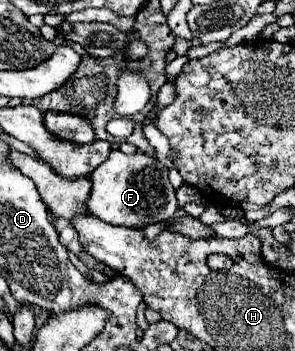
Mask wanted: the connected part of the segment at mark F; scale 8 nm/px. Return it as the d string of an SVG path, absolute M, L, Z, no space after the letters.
M119 149L111 151L107 161L103 161L89 177L93 187L87 199L87 211L109 225L127 229L145 229L147 225L163 223L177 211L175 189L167 175L169 169L155 157L141 151L135 155L125 155Z

